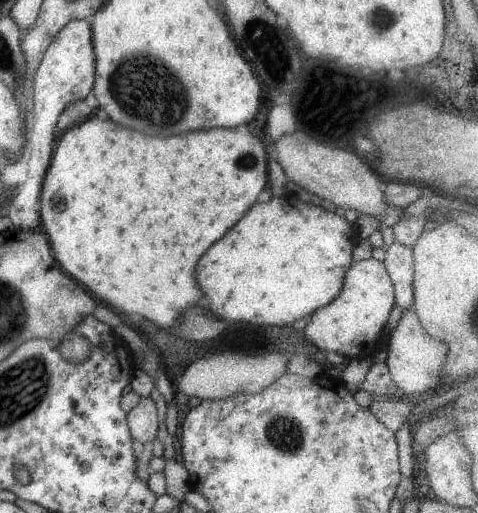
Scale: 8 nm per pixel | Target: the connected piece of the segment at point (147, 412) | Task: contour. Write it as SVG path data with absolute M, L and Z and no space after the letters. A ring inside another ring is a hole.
M141 397L138 403L126 414L131 438L146 443L155 439L158 427L156 408L149 397Z

